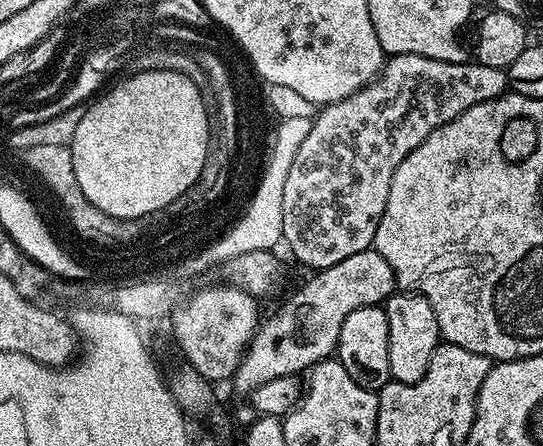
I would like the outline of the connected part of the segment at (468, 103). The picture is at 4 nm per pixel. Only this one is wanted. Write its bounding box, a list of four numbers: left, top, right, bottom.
[282,55,509,271]

